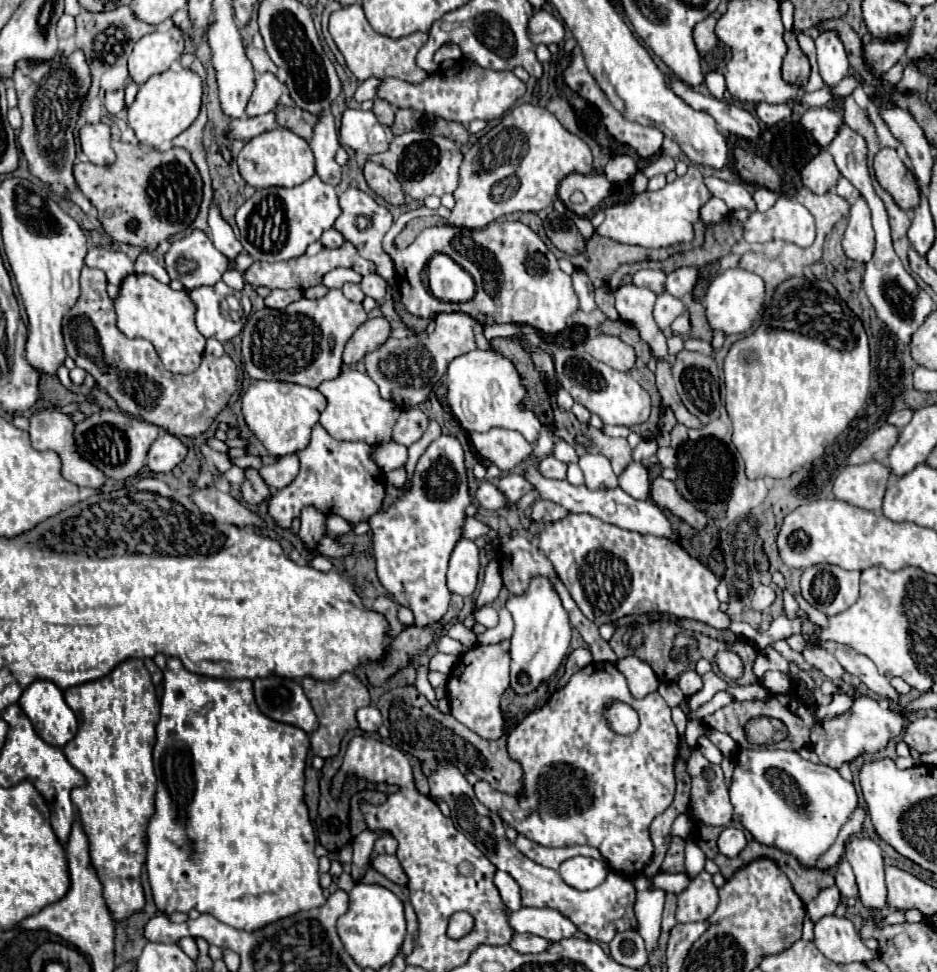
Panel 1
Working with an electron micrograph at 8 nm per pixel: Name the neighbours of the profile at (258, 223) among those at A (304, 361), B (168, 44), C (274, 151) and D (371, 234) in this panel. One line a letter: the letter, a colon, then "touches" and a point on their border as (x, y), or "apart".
A: apart
B: apart
C: touches (284, 186)
D: touches (339, 208)

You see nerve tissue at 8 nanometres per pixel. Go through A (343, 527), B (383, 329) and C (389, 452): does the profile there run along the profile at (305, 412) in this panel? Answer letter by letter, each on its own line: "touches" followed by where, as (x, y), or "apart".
A: apart
B: apart
C: apart

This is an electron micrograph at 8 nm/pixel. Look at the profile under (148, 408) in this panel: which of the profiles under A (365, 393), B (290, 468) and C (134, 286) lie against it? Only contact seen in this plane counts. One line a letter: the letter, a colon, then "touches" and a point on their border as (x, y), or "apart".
A: apart
B: apart
C: touches (151, 344)

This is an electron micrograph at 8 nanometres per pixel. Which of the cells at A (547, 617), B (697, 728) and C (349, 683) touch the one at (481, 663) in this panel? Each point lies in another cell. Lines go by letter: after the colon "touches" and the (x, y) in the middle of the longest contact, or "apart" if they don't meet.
A: touches (510, 663)
B: apart
C: apart

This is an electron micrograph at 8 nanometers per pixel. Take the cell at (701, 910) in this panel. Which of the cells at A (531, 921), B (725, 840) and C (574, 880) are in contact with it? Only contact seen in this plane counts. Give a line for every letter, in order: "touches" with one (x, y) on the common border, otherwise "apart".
A: apart
B: apart
C: apart

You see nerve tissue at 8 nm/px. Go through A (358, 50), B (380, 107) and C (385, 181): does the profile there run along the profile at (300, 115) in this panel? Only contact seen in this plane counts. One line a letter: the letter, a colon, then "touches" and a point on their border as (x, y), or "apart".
A: apart
B: apart
C: apart

